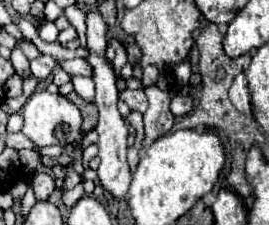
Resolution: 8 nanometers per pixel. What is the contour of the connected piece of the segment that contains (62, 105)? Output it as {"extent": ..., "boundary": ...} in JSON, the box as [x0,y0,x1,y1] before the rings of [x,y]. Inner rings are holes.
{"extent":[23,92,81,146],"boundary":[[[35,92],[23,106],[23,118],[23,134],[37,146],[73,144],[81,138],[81,114],[61,94]]]}

